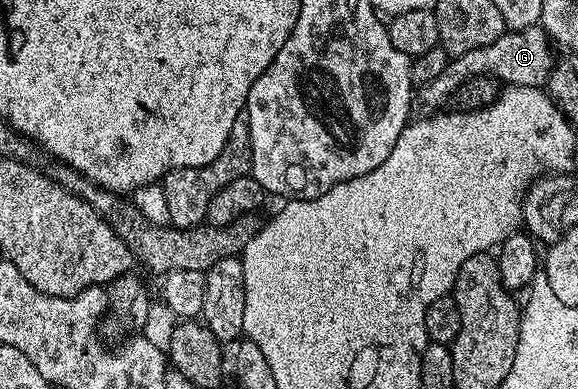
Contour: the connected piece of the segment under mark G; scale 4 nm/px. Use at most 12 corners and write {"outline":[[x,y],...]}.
{"outline":[[544,28],[507,31],[447,63],[413,98],[418,118],[472,77],[544,86],[555,60]]}

